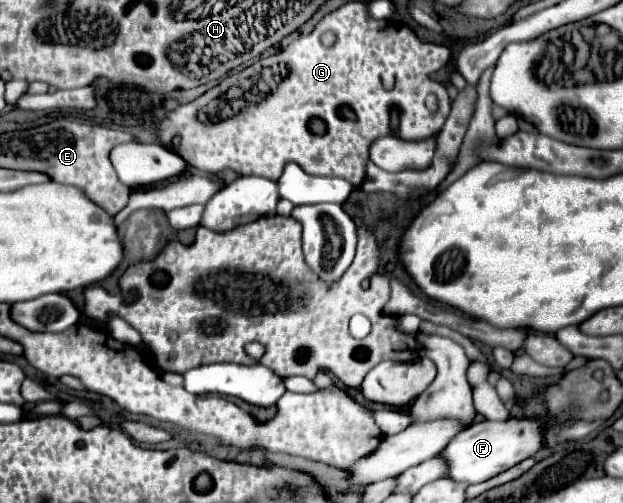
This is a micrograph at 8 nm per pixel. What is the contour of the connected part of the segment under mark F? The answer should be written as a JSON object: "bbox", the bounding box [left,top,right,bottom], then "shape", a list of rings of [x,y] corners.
{"bbox":[438,418,544,484],"shape":[[[510,418],[506,422],[474,422],[472,426],[464,428],[464,432],[458,432],[458,436],[454,436],[454,440],[450,440],[450,444],[438,454],[446,462],[444,478],[464,480],[466,484],[478,484],[504,472],[506,468],[512,468],[514,464],[530,458],[542,448],[542,428],[544,424],[540,420],[526,418]]]}

